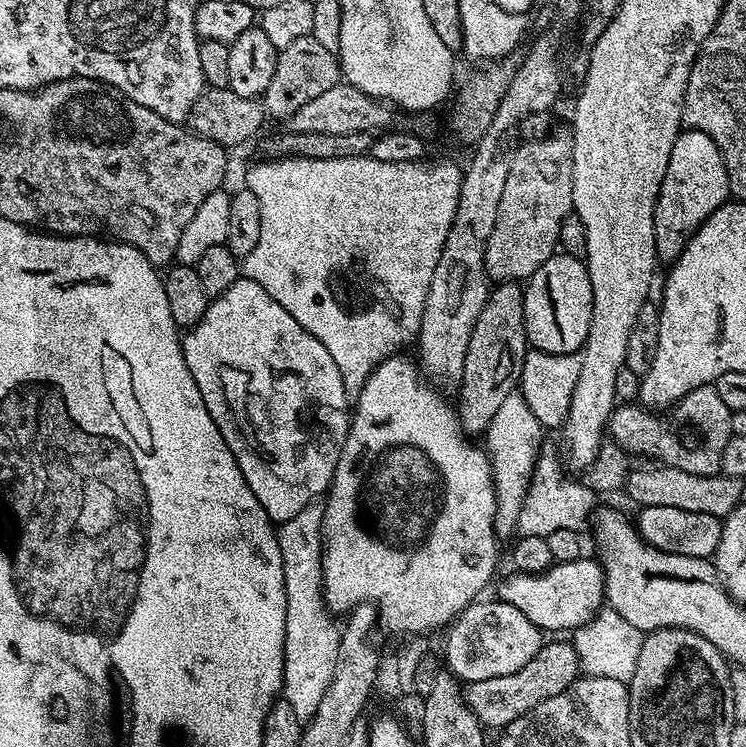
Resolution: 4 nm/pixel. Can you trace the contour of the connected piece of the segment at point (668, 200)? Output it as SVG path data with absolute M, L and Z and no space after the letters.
M681 131L674 142L674 150L670 150L670 166L666 166L666 178L662 178L656 199L654 238L657 257L665 262L677 260L702 222L729 200L728 171L714 138L701 132Z

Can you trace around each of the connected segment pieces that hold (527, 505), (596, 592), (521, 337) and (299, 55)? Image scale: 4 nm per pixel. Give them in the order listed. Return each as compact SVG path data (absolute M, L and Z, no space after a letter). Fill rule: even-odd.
M552 438L545 439L540 445L540 456L536 459L536 465L532 471L532 481L528 487L526 498L522 501L522 510L518 514L516 532L521 537L549 536L554 530L574 530L580 532L583 524L593 519L594 509L597 507L597 493L589 490L583 482L576 484L564 477L565 469L562 460L556 457L558 444ZM560 464L561 468L560 469ZM593 507L593 508L592 508Z
M580 557L574 562L557 564L541 573L513 573L504 579L496 592L505 603L514 605L541 631L573 631L596 615L603 607L604 570L597 559Z
M515 280L497 283L489 291L486 306L474 322L470 346L466 346L466 366L462 366L462 382L458 389L460 401L455 401L460 429L469 438L485 435L502 401L517 391L526 354L530 350L528 335L524 332L524 290Z
M313 36L298 38L290 42L290 46L279 49L274 66L274 78L270 78L270 86L266 86L262 97L265 113L280 122L287 121L306 102L318 98L330 86L341 83L340 61L336 52L326 50Z

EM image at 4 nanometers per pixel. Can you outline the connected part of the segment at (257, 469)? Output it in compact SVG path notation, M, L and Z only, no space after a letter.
M243 278L236 280L234 286L230 286L221 296L215 297L209 303L206 314L202 314L202 318L194 327L183 333L182 347L186 366L190 366L190 374L194 374L194 382L198 382L198 391L202 394L202 402L206 402L206 410L210 414L210 418L214 418L214 422L218 426L226 446L230 446L250 490L254 490L254 498L258 498L258 502L262 502L262 510L266 510L269 518L273 522L287 522L307 504L319 501L327 493L328 487L332 485L334 470L338 466L338 458L342 446L346 442L350 423L350 394L346 390L338 366L334 364L334 358L330 358L330 350L326 350L326 346L322 346L322 342L318 342L318 338L314 338L314 334L310 334L305 328L298 326L298 322L294 322L294 318L290 318L290 314L286 314L286 310L282 310L282 306L278 306L278 302L274 302L274 298L270 298L270 294L266 294L266 290L262 290L262 286L258 286L258 282Z

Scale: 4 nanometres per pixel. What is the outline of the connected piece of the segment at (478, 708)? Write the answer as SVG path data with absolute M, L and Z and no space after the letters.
M549 639L522 666L522 670L514 670L514 674L502 674L502 678L486 678L486 682L474 682L468 684L463 689L464 701L468 704L468 709L476 715L485 729L503 730L514 718L522 718L538 702L546 702L546 698L554 698L554 694L562 694L581 675L578 654L573 645L566 639Z

